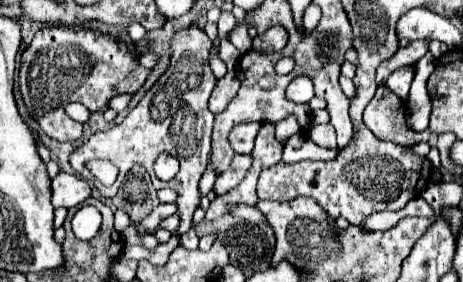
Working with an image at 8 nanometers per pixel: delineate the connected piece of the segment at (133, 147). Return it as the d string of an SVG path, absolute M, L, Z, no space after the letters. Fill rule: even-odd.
M196 26L176 32L172 40L172 58L168 70L146 92L146 96L138 102L138 106L132 108L120 124L92 134L84 144L76 146L76 150L70 154L70 166L74 168L74 172L80 178L84 178L92 188L96 188L104 198L113 198L117 194L118 186L132 170L132 166L138 164L148 170L152 168L160 152L170 152L172 156L176 156L180 162L178 188L172 188L178 194L176 204L180 216L180 226L172 232L176 236L182 236L192 228L192 218L202 198L198 192L198 182L208 164L210 134L214 122L214 114L208 110L208 100L216 86L216 78L208 66L210 50L212 50L212 40ZM88 160L110 160L120 168L120 176L117 176L112 186L102 186L84 168L84 162Z

